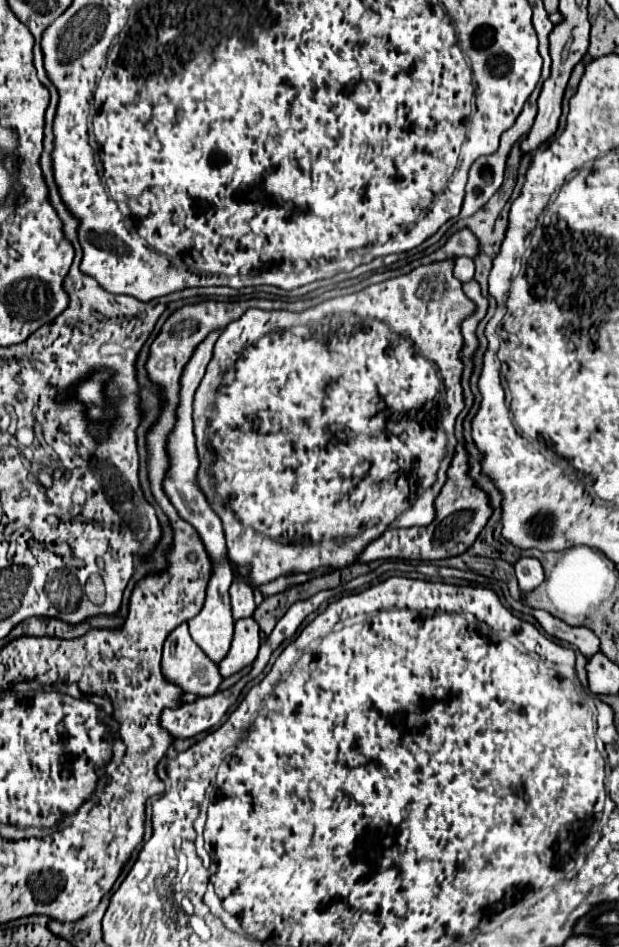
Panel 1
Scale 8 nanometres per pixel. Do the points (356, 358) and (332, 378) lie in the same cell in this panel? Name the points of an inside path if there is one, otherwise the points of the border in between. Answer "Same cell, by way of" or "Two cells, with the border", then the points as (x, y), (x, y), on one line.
Same cell, by way of (344, 368)

